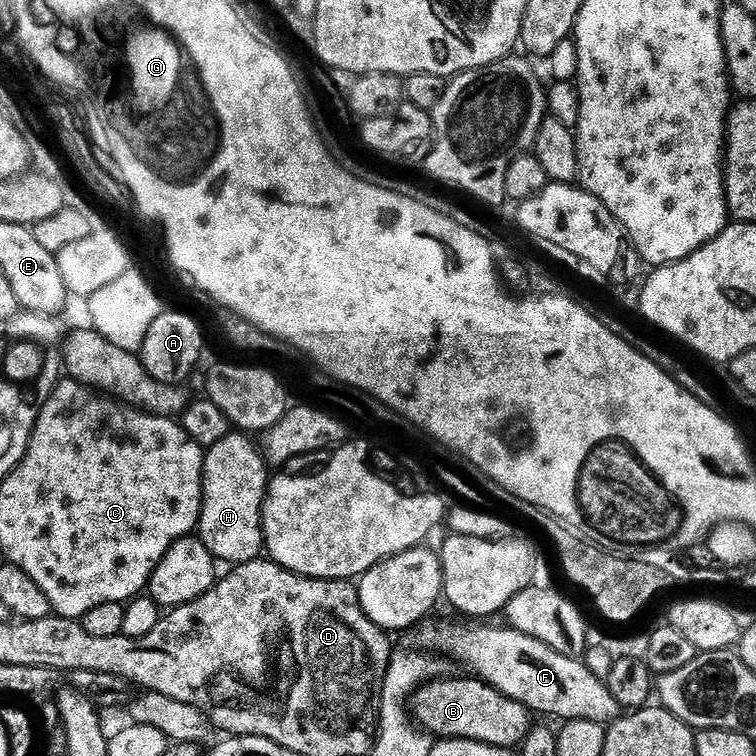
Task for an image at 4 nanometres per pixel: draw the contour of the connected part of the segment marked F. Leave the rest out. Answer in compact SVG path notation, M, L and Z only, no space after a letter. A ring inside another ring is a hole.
M436 624L421 634L421 647L434 654L441 652L445 657L453 656L458 663L473 668L476 671L473 673L485 684L497 688L502 694L506 694L506 698L514 698L514 702L522 702L522 706L526 706L533 714L541 712L544 716L557 716L560 722L589 720L605 726L621 715L620 704L614 702L614 694L610 694L607 683L596 678L587 669L583 659L558 654L558 650L550 650L546 642L538 642L538 638L530 638L511 626L503 627L459 628L456 624Z

